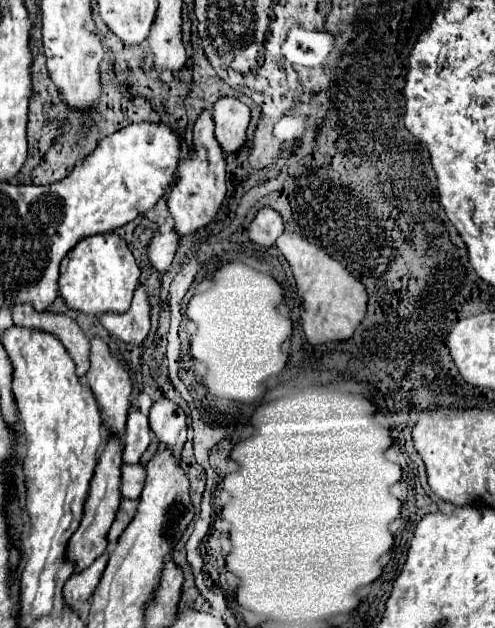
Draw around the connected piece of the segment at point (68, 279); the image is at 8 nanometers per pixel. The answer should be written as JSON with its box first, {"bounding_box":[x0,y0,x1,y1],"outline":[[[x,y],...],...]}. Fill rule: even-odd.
{"bounding_box":[60,232,140,316],"outline":[[[114,232],[96,234],[80,240],[72,252],[66,254],[60,266],[60,294],[68,308],[84,314],[100,316],[104,312],[126,312],[132,302],[132,294],[140,282],[140,268],[128,248],[128,244]]]}

